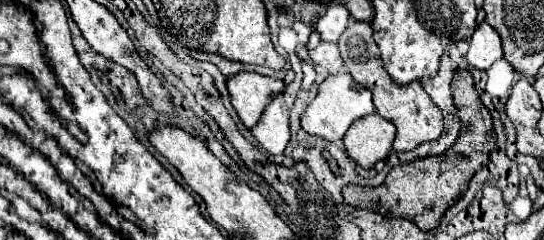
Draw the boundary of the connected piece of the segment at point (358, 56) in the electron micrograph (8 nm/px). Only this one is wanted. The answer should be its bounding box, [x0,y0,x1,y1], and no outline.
[339,20,443,152]

